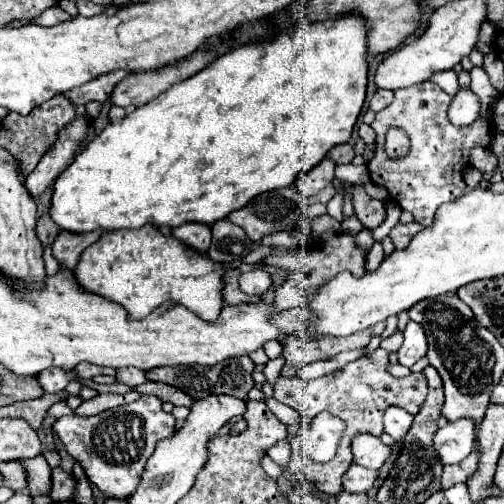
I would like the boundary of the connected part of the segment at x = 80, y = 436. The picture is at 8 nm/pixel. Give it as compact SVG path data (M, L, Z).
M141 396L139 402L95 416L63 416L53 424L53 430L65 442L67 452L79 460L91 484L111 498L129 498L141 480L147 458L155 450L155 442L175 434L175 418L163 410L163 402L157 396Z

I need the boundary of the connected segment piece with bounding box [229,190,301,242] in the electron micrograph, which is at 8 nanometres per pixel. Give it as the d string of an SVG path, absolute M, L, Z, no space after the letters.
M273 190L259 194L243 210L229 214L233 224L241 226L253 242L273 232L293 230L301 218L297 204L285 198L285 190Z

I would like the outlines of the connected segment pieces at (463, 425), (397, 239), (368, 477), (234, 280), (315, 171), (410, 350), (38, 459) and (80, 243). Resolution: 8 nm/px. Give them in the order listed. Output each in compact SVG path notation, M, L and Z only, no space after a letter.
M457 420L449 422L447 426L439 428L433 436L433 448L443 466L459 464L469 456L475 444L475 428L471 420Z
M417 222L397 224L397 226L391 230L391 240L393 240L395 248L405 248L405 246L411 242L411 238L413 238L417 232L421 232L421 230L423 230L423 226L417 224Z
M353 464L353 468L349 468L347 474L343 476L343 488L347 492L367 492L375 480L377 480L375 470L361 468L359 464Z
M231 269L225 272L223 278L223 300L227 304L237 304L237 302L257 302L257 298L247 296L239 289L238 278L241 273L238 269Z
M323 158L321 164L317 164L315 168L311 168L309 172L305 172L305 174L301 174L297 178L297 182L295 182L297 190L305 198L311 198L313 194L317 194L319 190L323 190L325 186L329 186L333 182L333 178L335 178L335 166L337 164L333 164L333 160Z
M409 320L407 322L407 328L403 330L405 334L405 342L403 346L399 348L399 364L411 368L421 356L427 354L427 338L425 338L425 332L421 328L421 324Z
M35 456L31 460L25 460L27 470L27 482L33 498L49 496L49 484L51 484L51 466L43 456Z
M59 232L59 236L55 238L51 250L53 250L53 258L63 266L73 270L75 264L79 262L81 252L91 246L93 242L97 242L101 236L101 232L91 232L91 234L71 234L71 232Z

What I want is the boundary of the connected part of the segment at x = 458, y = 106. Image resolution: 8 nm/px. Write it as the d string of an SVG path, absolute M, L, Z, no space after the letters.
M459 88L449 106L449 120L453 120L453 124L471 124L471 120L479 116L479 108L477 94L471 88Z

